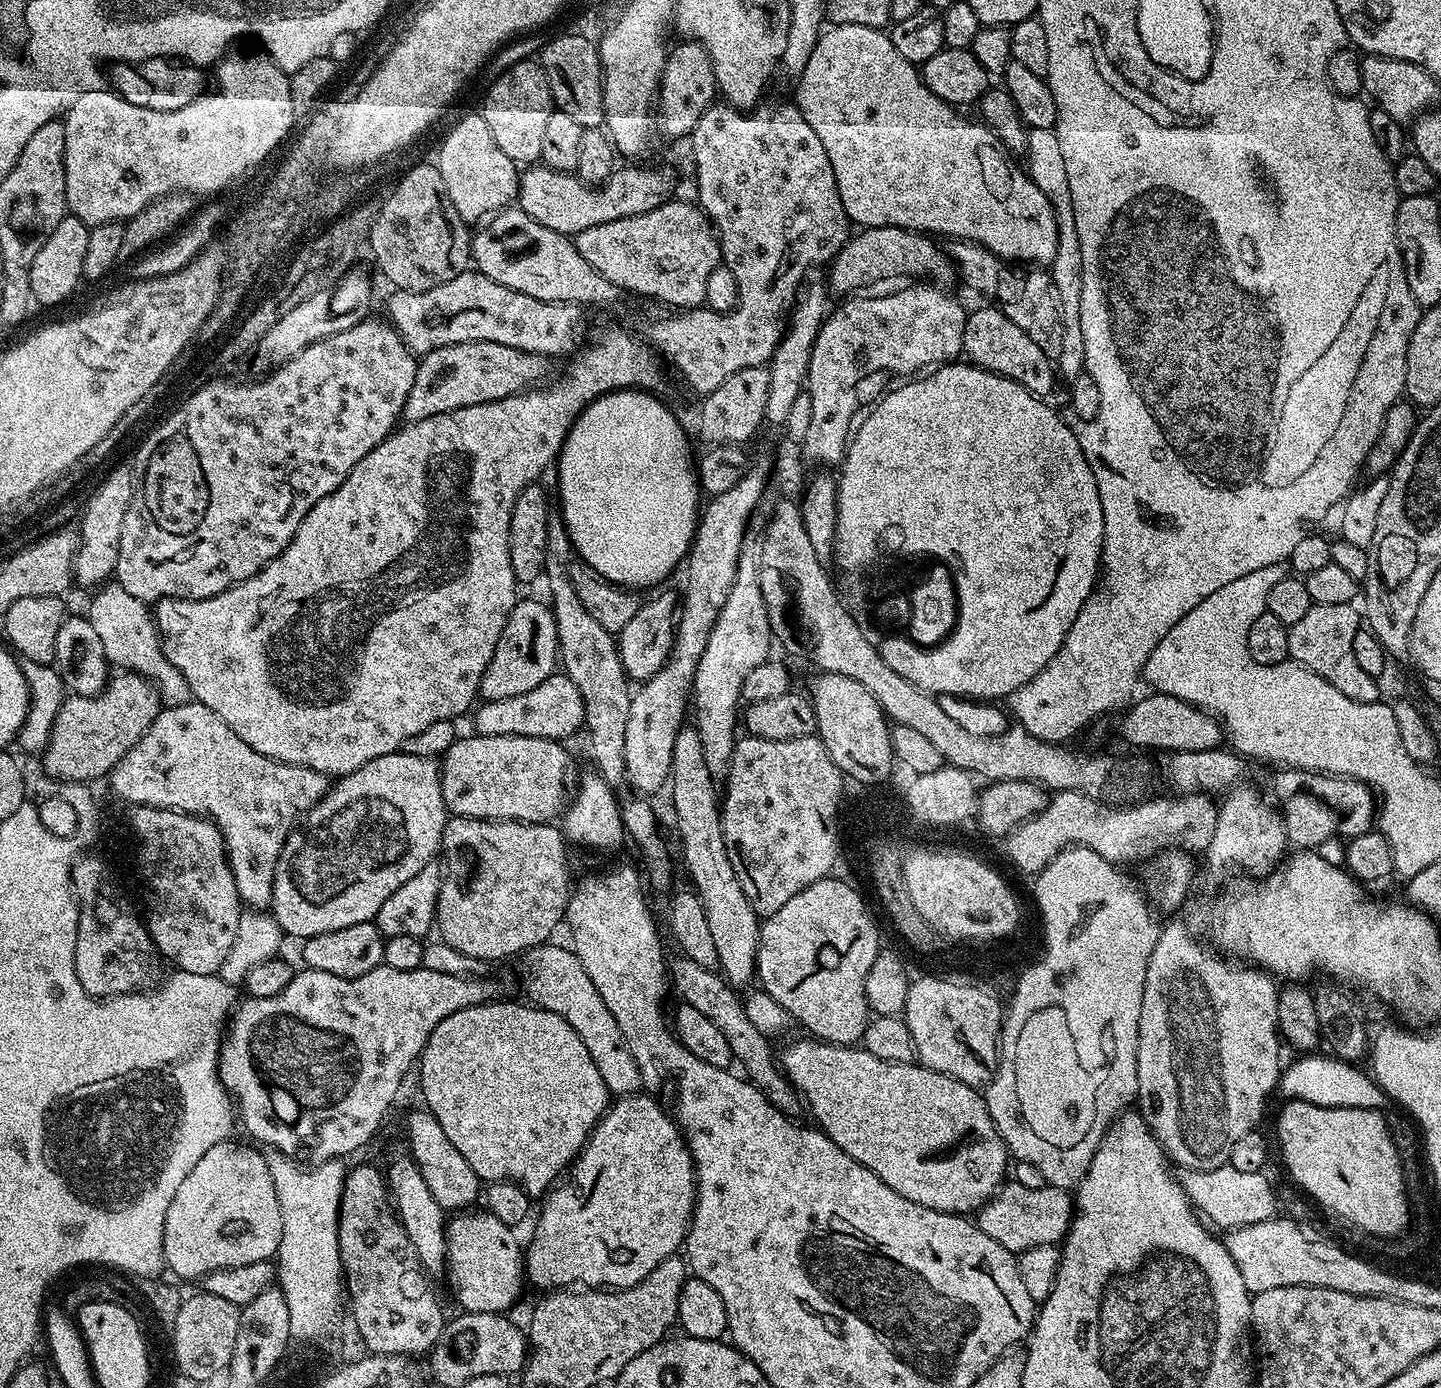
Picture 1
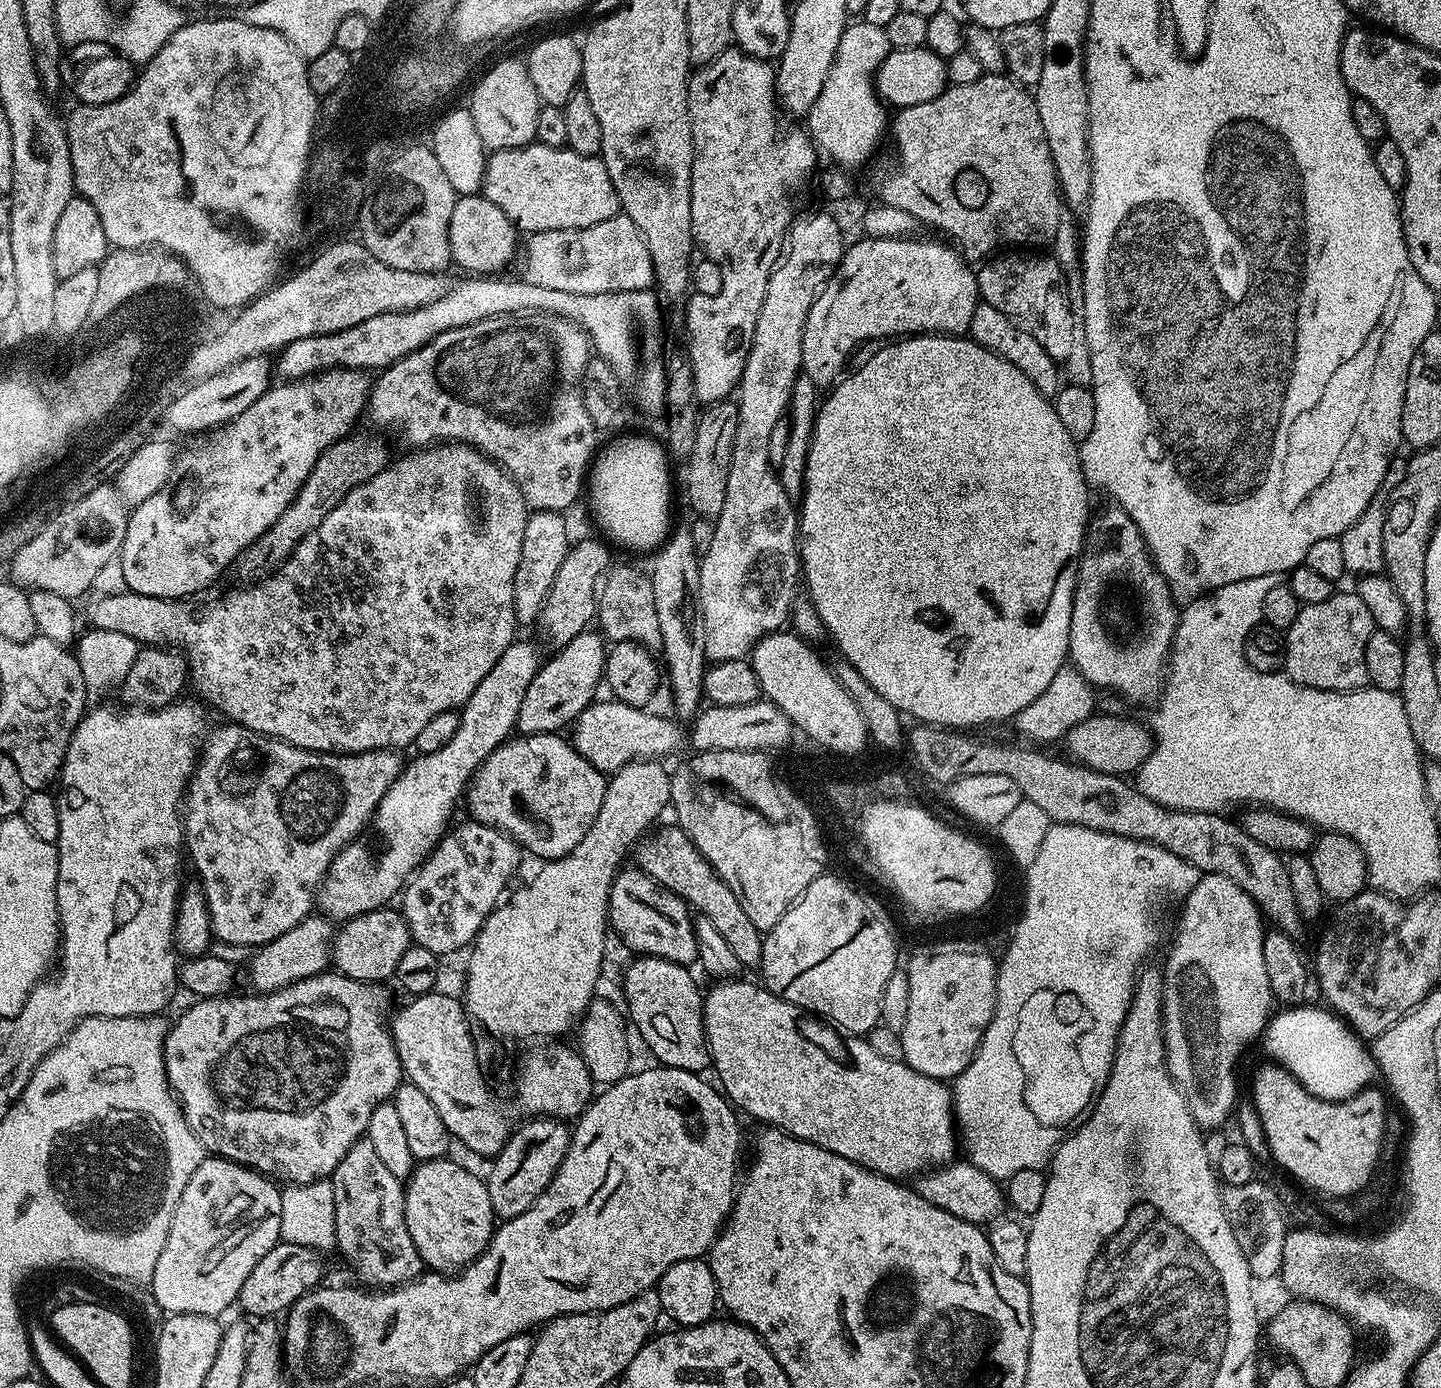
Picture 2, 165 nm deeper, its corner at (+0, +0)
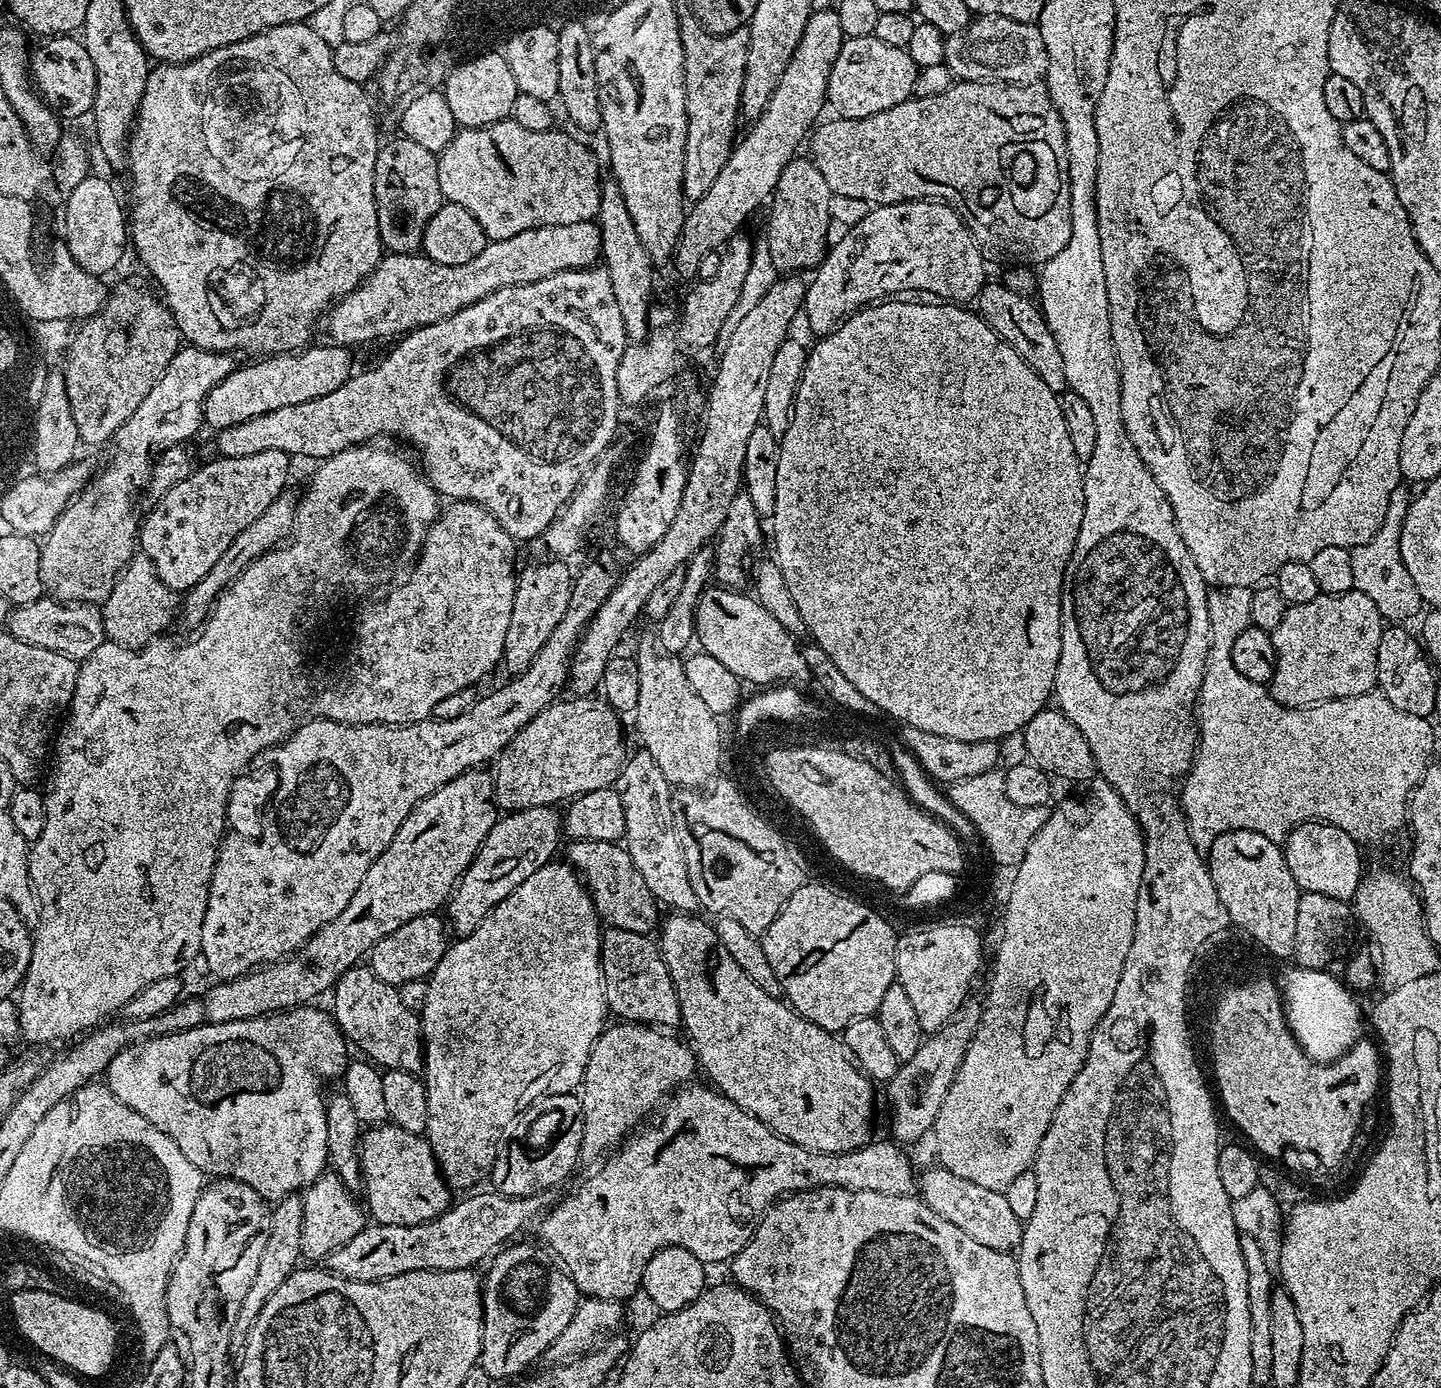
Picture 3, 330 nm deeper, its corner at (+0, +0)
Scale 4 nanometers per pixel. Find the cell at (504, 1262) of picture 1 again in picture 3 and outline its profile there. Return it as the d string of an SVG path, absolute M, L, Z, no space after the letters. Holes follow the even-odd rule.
M388 1122L383 1126L372 1126L363 1133L359 1141L360 1166L364 1174L364 1184L368 1188L368 1208L371 1219L378 1224L414 1226L425 1224L427 1220L437 1220L448 1211L450 1184L442 1175L440 1163L432 1152L432 1146L423 1135L407 1132Z

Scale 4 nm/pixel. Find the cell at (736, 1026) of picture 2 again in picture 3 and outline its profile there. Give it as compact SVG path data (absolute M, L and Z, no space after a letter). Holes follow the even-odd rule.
M672 914L669 916L672 917L669 920L667 917L663 921L662 931L658 936L658 947L665 962L668 963L672 980L676 984L683 1031L686 1030L692 1035L690 1044L694 1049L699 1067L713 1080L709 1081L714 1085L716 1091L728 1100L734 1101L746 1114L761 1120L772 1132L777 1132L791 1144L797 1144L811 1152L829 1152L830 1154L853 1152L869 1143L868 1131L872 1128L872 1088L874 1088L874 1084L861 1072L860 1065L852 1059L852 1053L844 1045L843 1039L839 1035L828 1032L822 1026L810 1022L805 1016L799 1016L796 1009L785 1003L780 996L766 994L766 990L762 990L762 986L750 982L750 978L746 978L746 970L742 970L738 966L738 962L734 962L734 958L730 958L730 954L726 954L726 946L722 946L722 942L716 936L715 927L709 921L707 924L706 921L699 920L701 917L696 914Z

